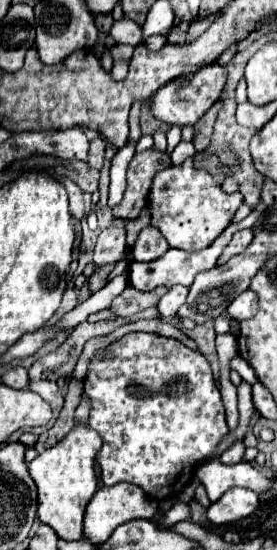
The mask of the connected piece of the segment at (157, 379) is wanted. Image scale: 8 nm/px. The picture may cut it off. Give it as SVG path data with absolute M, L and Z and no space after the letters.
M155 333L123 335L95 353L85 375L83 391L91 401L89 427L103 439L103 447L97 453L97 463L101 465L101 479L105 485L127 481L139 485L155 499L175 497L189 483L195 467L213 455L217 443L229 433L225 407L219 387L211 375L209 361L199 351L189 349L177 339Z

